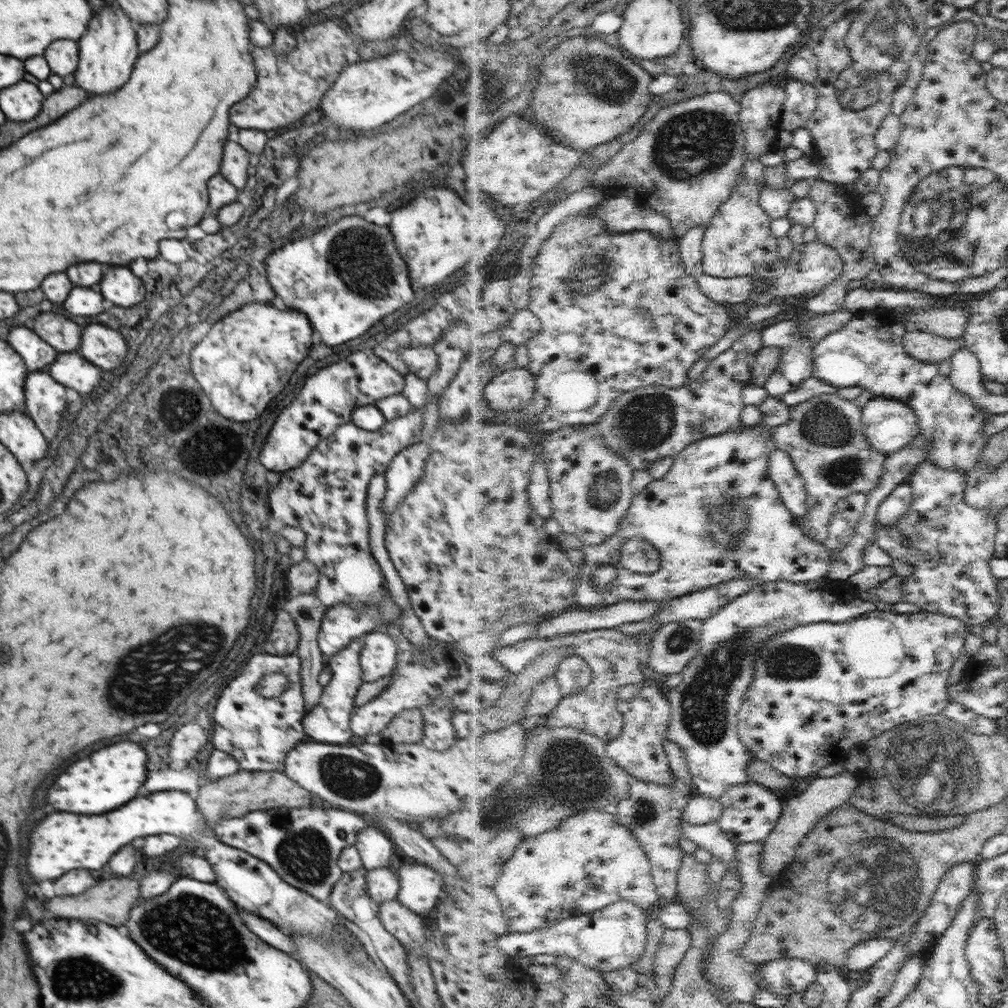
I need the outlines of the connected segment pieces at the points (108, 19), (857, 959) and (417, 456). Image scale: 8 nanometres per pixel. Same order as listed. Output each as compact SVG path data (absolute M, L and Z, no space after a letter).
M116 1L109 4L109 6L105 6L102 12L98 10L94 13L86 32L77 41L79 46L79 63L74 72L75 84L82 87L89 96L110 94L118 90L130 78L136 59L140 56L136 26Z
M873 938L857 944L851 952L847 969L872 970L894 947L895 941L891 938Z
M420 442L403 448L392 459L390 466L384 472L386 492L380 504L386 519L423 477L425 464L430 455L429 444Z

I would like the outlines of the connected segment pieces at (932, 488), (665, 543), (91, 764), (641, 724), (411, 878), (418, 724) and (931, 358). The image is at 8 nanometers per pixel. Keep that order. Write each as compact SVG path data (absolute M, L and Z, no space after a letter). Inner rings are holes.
M924 461L909 481L914 487L913 506L901 520L899 529L911 538L909 541L919 552L919 557L914 561L913 575L905 578L907 601L927 612L953 616L973 629L981 628L992 616L999 614L1001 605L998 583L989 565L990 559L995 556L997 513L987 508L974 508L966 502L967 472L943 469Z
M764 423L759 426L752 426L746 428L746 431L728 432L717 436L707 437L704 440L695 442L690 445L688 449L684 449L679 455L676 456L676 463L672 467L670 474L663 478L661 481L655 480L652 484L648 485L646 490L642 491L634 499L633 505L629 510L629 514L625 516L622 521L621 528L612 537L609 538L604 544L598 546L586 545L584 550L587 554L587 561L582 565L582 572L579 574L579 586L577 587L577 602L583 608L601 608L610 606L625 600L634 601L673 601L674 599L685 597L687 594L696 593L698 591L709 589L710 587L721 585L724 582L733 581L736 579L755 580L755 584L768 584L770 582L788 580L792 582L812 582L825 578L829 574L830 567L833 565L833 554L831 548L826 546L825 543L814 540L810 535L806 534L805 527L801 525L801 519L786 506L785 499L782 498L781 490L778 488L777 482L773 479L770 470L770 459L773 456L774 450L778 449L776 439L777 428L769 428ZM644 537L647 538L652 544L655 544L663 556L663 568L656 574L642 574L634 572L623 566L622 553L626 542L629 540ZM606 564L614 564L620 570L620 578L613 582L609 589L601 589L594 582L595 572Z
M118 742L102 748L62 772L48 790L48 802L56 810L74 814L104 814L132 800L146 782L146 752L134 742Z
M658 686L644 687L632 701L632 710L626 715L624 734L608 744L610 757L642 780L658 784L674 784L677 778L672 772L672 766L664 748L664 744L669 740L669 730L673 720L672 703Z
M405 863L397 870L399 891L397 901L420 916L428 916L442 898L443 879L439 872L425 864Z
M420 708L402 710L397 714L384 730L381 736L388 738L385 742L404 742L414 744L420 742L424 732L424 723Z
M908 330L905 345L910 354L922 362L939 362L950 360L957 350L965 346L965 340L960 337L949 339L929 333L928 331Z

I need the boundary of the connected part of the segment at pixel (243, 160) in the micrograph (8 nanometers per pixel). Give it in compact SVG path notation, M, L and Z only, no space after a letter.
M226 142L219 173L237 189L248 190L251 178L248 175L250 153L238 142Z

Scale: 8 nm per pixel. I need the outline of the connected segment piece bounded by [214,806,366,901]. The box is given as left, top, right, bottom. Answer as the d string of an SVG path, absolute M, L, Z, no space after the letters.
M276 807L274 810L255 810L240 818L223 818L214 826L214 833L228 846L243 850L268 862L298 890L321 901L328 901L331 890L342 876L337 862L346 846L354 845L358 833L366 826L362 815L344 809Z

